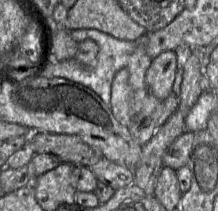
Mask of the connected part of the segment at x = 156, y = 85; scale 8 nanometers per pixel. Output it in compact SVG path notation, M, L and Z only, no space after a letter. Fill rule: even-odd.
M165 51L152 59L146 72L146 83L151 94L165 100L172 92L176 77L177 57L174 51Z

